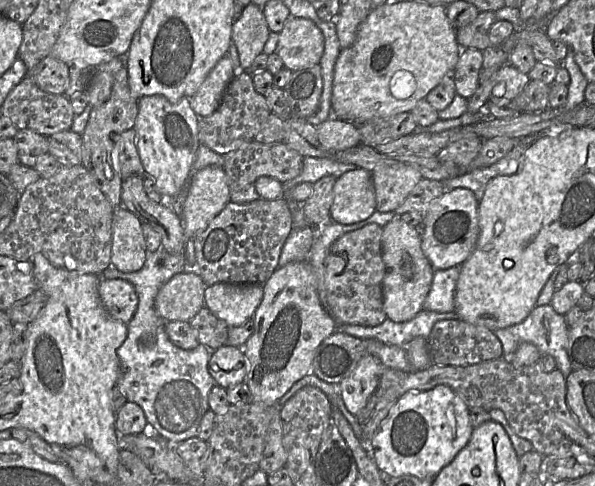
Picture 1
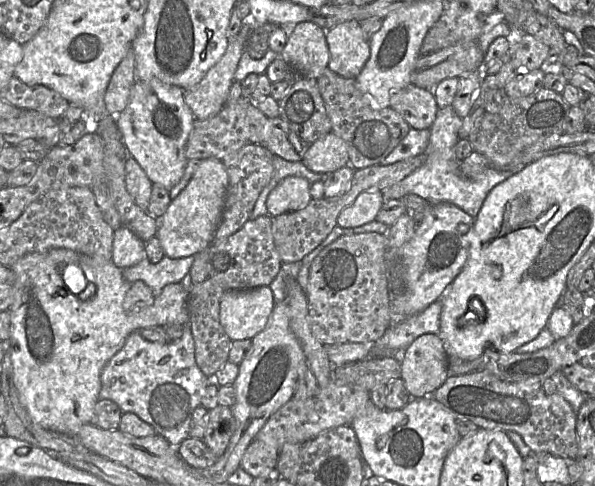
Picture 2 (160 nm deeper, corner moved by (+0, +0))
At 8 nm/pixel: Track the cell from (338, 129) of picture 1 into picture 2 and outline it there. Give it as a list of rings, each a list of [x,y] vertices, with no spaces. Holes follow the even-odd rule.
[[[331,131],[309,145],[301,162],[309,170],[325,176],[349,165],[347,145]]]

